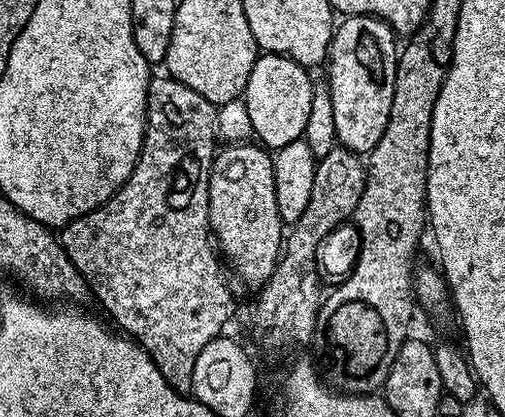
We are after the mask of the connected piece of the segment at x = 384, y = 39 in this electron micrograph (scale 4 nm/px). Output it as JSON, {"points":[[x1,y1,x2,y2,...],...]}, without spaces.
{"points":[[347,16,340,19,335,35,331,38,325,83,329,90,329,98,333,102,333,126,337,126,336,141,351,152,371,153,373,146,381,142,381,134,385,134,385,126,389,122,389,110,393,106,393,82,399,61,395,40,397,41,397,33,376,16]]}

